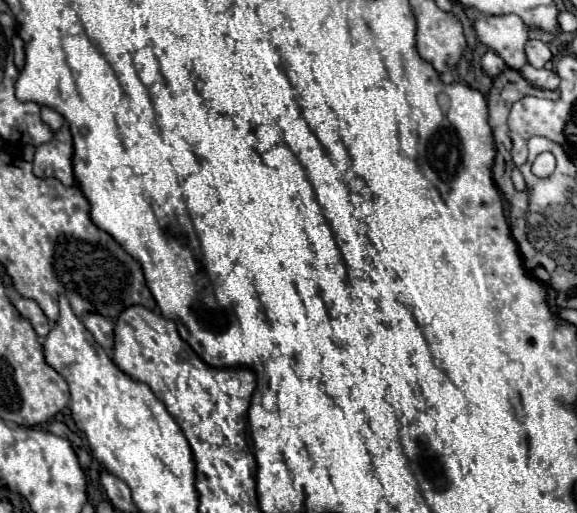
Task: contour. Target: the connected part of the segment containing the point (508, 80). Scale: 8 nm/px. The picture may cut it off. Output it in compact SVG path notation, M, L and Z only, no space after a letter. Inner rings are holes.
M505 69L505 71L501 71L493 79L491 89L489 89L489 119L505 119L505 109L511 109L511 107L505 107L505 105L513 105L523 95L535 95L535 97L545 97L545 99L559 99L559 93L557 91L539 89L539 87L531 85L517 69Z

